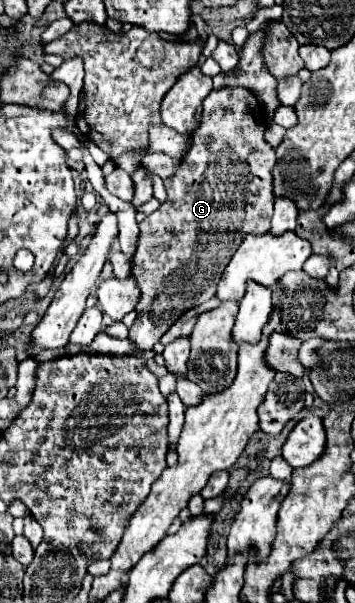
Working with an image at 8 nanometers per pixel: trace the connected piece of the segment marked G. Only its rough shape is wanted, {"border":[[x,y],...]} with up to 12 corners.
{"border":[[218,89],[140,223],[130,337],[162,337],[270,229],[274,149]]}

